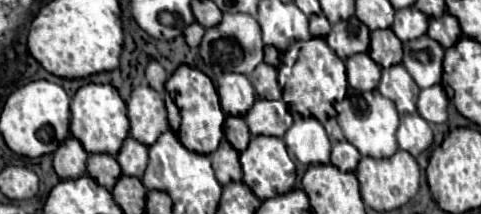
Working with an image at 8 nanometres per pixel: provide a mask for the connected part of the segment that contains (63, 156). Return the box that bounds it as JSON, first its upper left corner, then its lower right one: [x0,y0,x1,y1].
[54,136,88,180]

